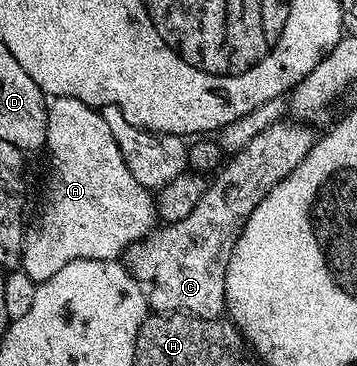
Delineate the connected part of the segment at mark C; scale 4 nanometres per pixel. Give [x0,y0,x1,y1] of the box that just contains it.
[123,122,315,320]

